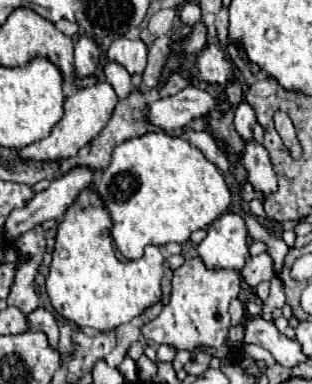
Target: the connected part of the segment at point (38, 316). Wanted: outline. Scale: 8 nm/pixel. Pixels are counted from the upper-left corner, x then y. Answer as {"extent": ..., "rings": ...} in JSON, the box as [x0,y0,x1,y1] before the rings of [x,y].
{"extent":[28,308,60,348],"rings":[[[38,308],[38,310],[30,312],[30,314],[28,314],[28,322],[30,322],[30,328],[40,330],[40,332],[44,332],[44,334],[48,336],[52,348],[58,348],[58,340],[60,340],[58,324],[56,324],[56,318],[54,318],[48,310]]]}

